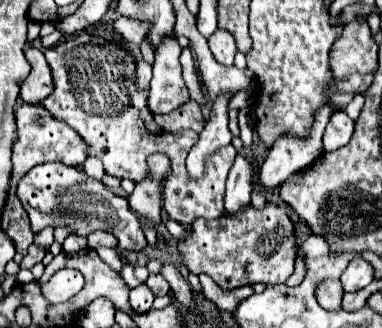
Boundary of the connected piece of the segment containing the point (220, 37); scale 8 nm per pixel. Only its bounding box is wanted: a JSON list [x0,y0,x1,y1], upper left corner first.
[208,28,238,66]

